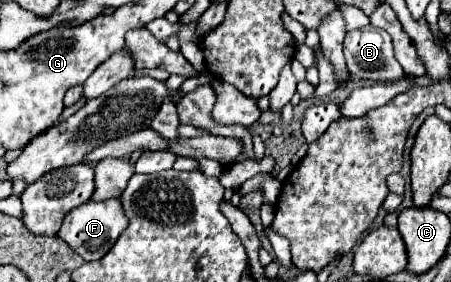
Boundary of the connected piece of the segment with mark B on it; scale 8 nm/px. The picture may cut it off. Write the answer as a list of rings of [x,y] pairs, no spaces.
[[[364,26],[360,30],[348,32],[344,38],[344,56],[352,78],[374,80],[382,84],[398,82],[404,78],[404,70],[400,68],[392,40],[388,32]]]

